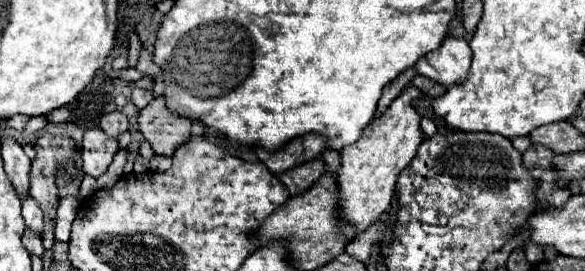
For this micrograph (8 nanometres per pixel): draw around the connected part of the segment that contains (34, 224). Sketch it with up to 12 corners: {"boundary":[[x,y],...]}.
{"boundary":[[32,197],[22,201],[22,217],[26,227],[42,237],[44,219]]}

